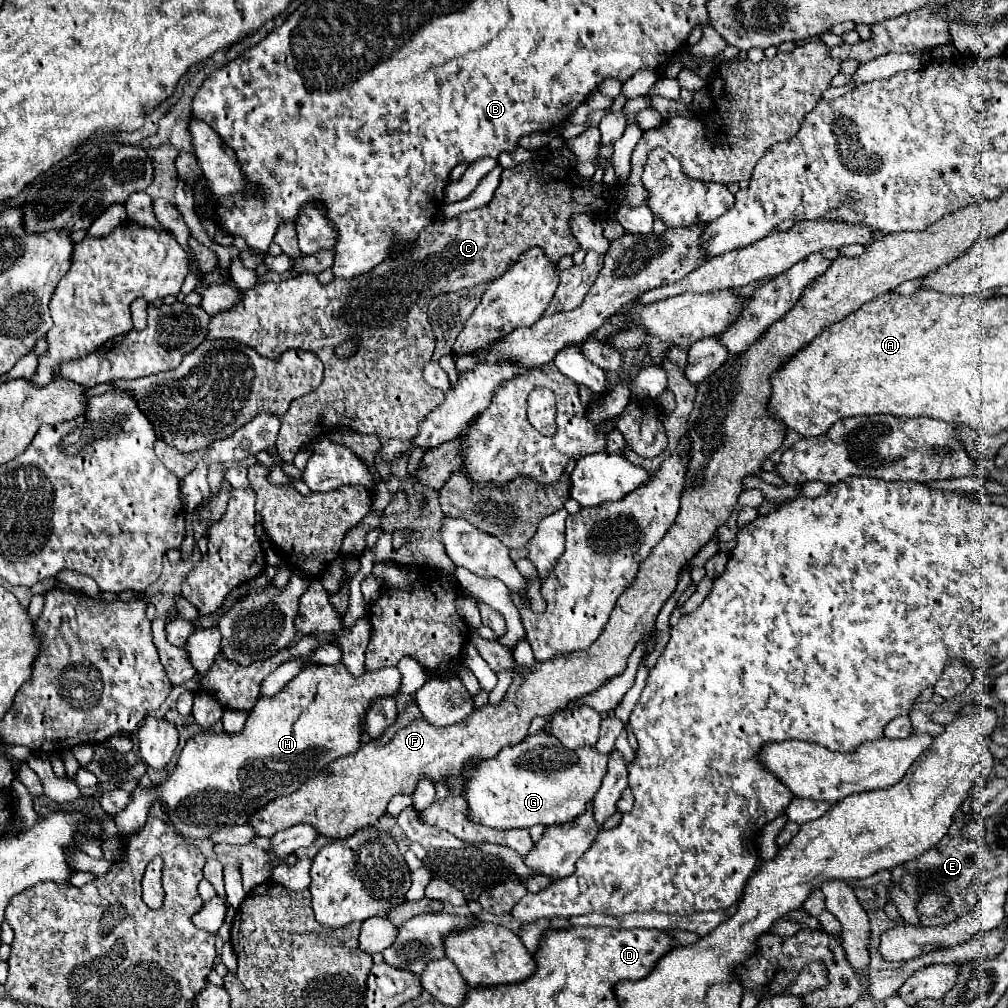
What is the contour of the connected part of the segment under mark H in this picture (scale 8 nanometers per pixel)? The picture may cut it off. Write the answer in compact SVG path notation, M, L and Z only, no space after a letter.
M341 663L303 669L277 695L261 697L239 733L197 733L187 741L179 755L177 767L167 775L163 783L151 787L135 787L125 811L113 815L119 837L129 839L131 835L135 835L145 825L153 803L167 805L167 823L173 825L175 831L179 831L183 837L203 839L217 831L217 827L233 827L247 823L251 813L259 811L265 803L281 795L291 795L299 789L299 785L321 773L329 763L357 751L361 745L359 723L363 721L369 703L375 697L397 695L399 683L401 673L395 667L365 671L365 675L361 677L349 675L349 671L341 667Z

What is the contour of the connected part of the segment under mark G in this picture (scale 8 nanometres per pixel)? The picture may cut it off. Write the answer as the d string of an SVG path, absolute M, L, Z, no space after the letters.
M541 731L537 735L525 737L525 741L503 747L503 751L493 759L483 759L481 763L469 763L465 767L467 783L463 797L467 801L467 817L473 823L481 823L493 829L529 829L533 825L563 825L577 815L581 815L587 803L593 799L601 781L607 773L607 755L599 755L595 747L579 747L575 751L567 749L557 737Z

